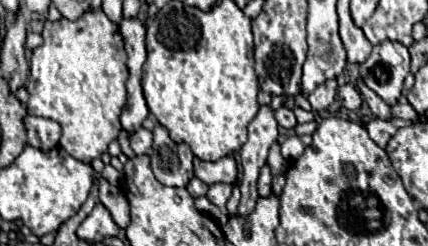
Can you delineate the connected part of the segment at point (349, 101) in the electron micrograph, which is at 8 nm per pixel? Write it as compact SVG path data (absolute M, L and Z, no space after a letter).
M343 84L337 90L337 98L341 100L341 104L349 110L359 110L361 108L361 94L353 84Z

